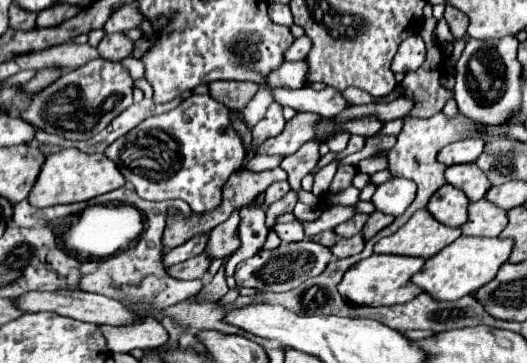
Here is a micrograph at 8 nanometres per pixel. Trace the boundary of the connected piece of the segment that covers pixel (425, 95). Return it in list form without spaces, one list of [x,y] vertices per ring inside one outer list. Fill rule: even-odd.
[[[426,19],[422,25],[420,35],[428,35],[428,55],[426,61],[418,71],[406,73],[402,85],[406,87],[406,97],[416,99],[416,107],[410,111],[414,117],[430,117],[436,111],[442,111],[444,103],[452,97],[452,91],[446,91],[440,85],[440,77],[444,71],[444,55],[438,45],[430,41],[430,35],[434,33],[436,19]]]

